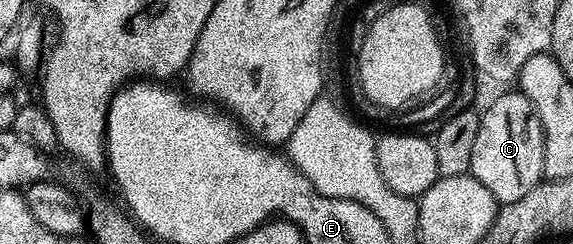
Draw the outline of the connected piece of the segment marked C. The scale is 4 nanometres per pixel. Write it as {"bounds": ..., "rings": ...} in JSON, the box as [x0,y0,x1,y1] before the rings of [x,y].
{"bounds":[470,89,544,205],"rings":[[[508,89],[505,95],[500,95],[488,108],[483,108],[478,125],[478,134],[474,140],[474,149],[470,153],[470,173],[503,205],[522,201],[530,189],[534,189],[544,179],[544,130],[540,124],[538,113],[532,102],[518,89]]]}

